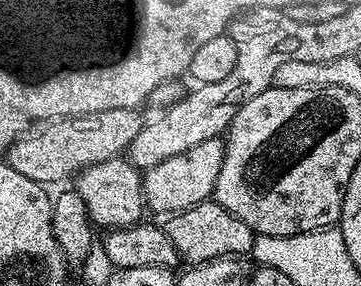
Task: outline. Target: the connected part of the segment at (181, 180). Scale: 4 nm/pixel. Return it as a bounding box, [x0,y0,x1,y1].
[142,136,224,215]

